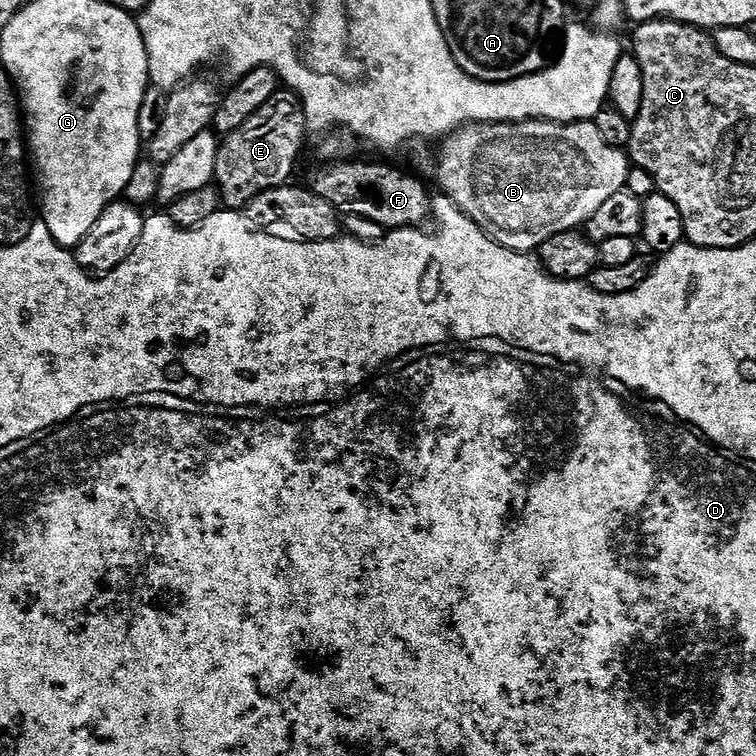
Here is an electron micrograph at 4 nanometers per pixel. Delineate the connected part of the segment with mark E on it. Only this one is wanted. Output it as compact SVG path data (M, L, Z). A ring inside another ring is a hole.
M273 98L262 106L255 116L250 117L241 128L227 133L220 140L220 149L216 159L215 187L218 189L220 199L229 209L240 210L248 205L258 194L287 185L292 176L292 167L300 156L300 124L302 128L302 108L295 99L280 100Z

